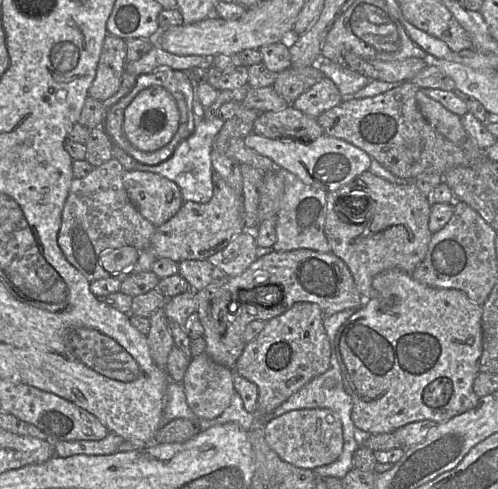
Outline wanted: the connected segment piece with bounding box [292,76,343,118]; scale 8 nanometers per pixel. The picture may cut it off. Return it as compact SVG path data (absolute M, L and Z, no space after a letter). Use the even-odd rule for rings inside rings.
M324 76L310 89L299 95L292 106L310 117L317 118L342 100L343 97L335 83Z

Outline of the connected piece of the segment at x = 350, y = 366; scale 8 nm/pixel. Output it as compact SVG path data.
M398 269L381 272L383 276L397 276L386 281L383 287L389 290L380 290L370 299L365 299L364 304L339 328L335 336L335 352L339 362L345 391L353 401L351 419L356 428L369 434L391 433L404 425L412 422L430 420L443 423L477 406L479 397L473 390L473 382L478 370L478 360L482 354L482 306L471 301L461 290L449 288L434 288L415 280L410 273Z

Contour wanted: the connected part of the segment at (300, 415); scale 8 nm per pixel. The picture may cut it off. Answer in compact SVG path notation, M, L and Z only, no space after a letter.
M301 409L286 412L266 422L264 434L269 446L286 462L302 469L335 462L343 450L343 429L339 415L330 409Z

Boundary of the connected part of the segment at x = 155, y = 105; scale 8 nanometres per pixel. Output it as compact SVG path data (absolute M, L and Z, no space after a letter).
M161 86L140 91L124 112L123 129L128 141L137 149L153 152L167 145L178 130L180 113L172 94Z

